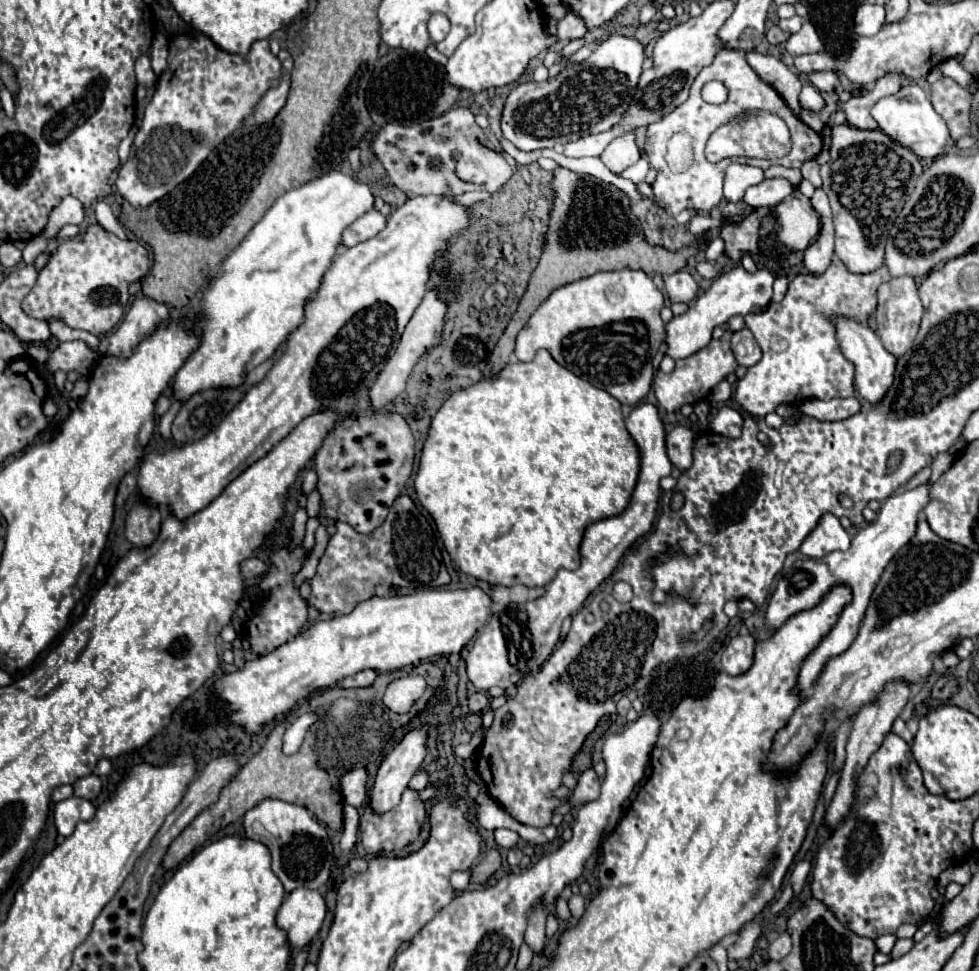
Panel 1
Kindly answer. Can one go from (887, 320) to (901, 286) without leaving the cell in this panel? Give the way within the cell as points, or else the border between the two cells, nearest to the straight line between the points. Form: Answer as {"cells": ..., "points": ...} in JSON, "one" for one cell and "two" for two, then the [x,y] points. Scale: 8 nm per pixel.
{"cells":"one","points":[[891,303]]}

